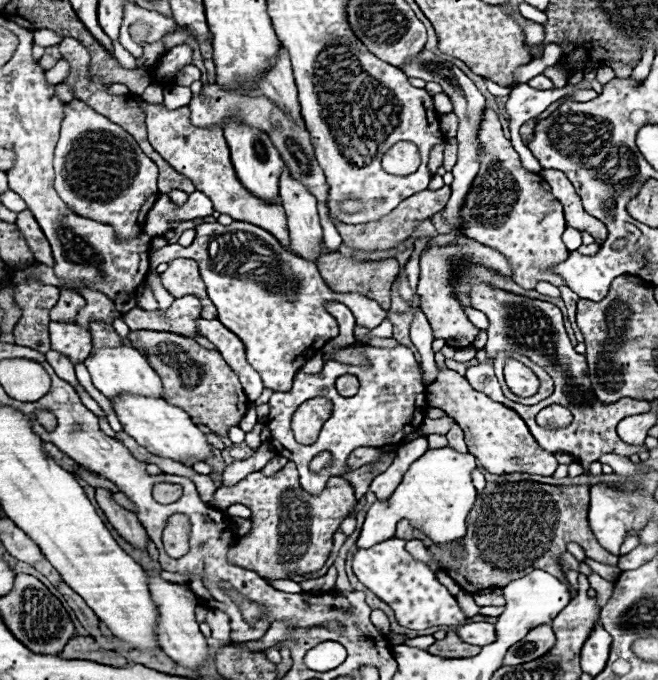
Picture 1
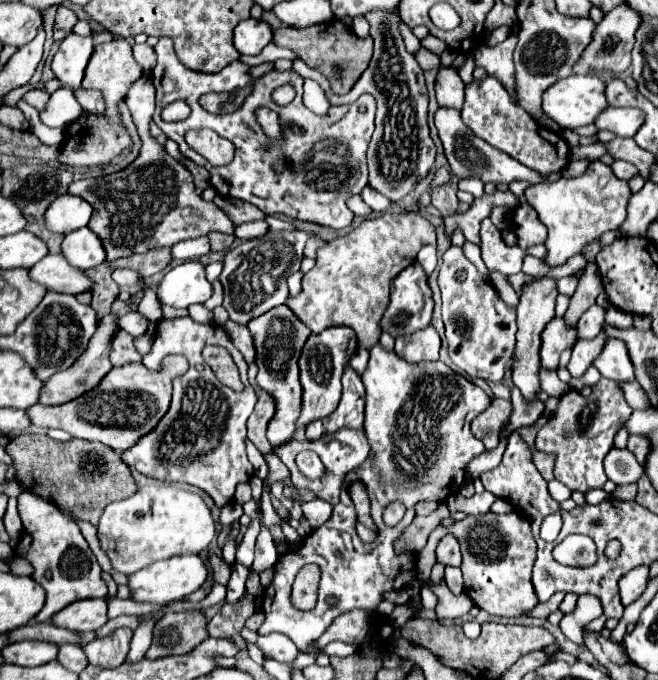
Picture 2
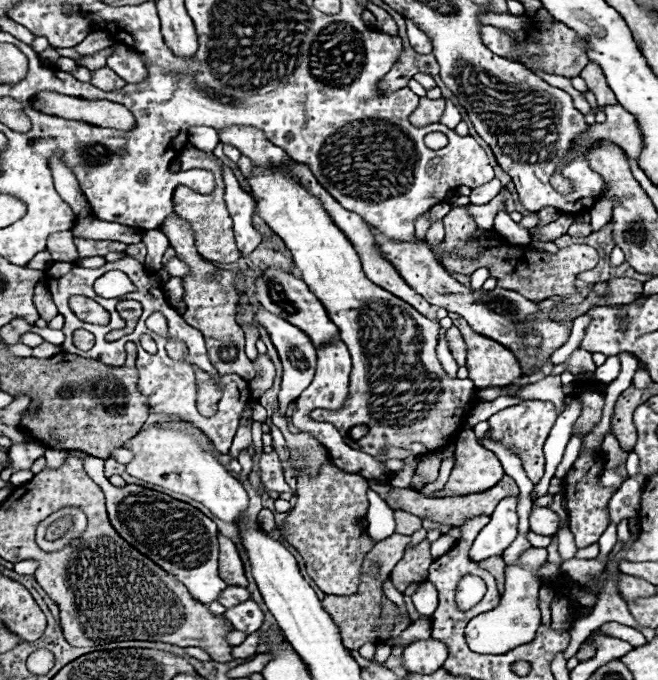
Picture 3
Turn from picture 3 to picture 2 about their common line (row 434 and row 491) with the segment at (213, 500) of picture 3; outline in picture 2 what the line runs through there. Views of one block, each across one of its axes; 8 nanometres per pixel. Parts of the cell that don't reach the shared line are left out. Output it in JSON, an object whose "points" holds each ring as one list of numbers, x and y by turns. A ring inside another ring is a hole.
{"points":[[174,484,140,486,130,498,108,504,98,524,100,546,112,566,122,574,132,574,176,554,202,552,212,542,214,534,216,522,202,496]]}

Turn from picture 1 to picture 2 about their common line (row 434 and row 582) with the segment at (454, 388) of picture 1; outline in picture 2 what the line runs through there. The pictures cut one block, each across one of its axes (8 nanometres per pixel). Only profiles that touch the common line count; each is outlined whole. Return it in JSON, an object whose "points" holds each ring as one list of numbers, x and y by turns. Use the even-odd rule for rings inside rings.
{"points":[[516,514,466,516,460,522,448,526,448,534,456,536,462,550,462,574,464,592,472,602,492,616,518,618,530,612,538,600,532,588,532,566,536,560,536,542,532,538,530,522]]}

